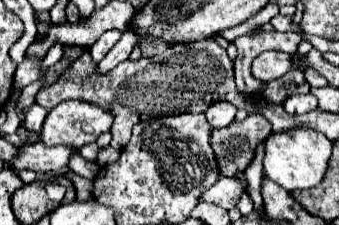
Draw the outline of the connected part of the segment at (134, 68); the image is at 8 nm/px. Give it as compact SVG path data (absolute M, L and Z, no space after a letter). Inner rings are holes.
M203 39L195 43L177 43L165 49L161 55L139 59L139 61L123 61L119 67L115 67L109 73L99 73L97 63L91 59L89 49L83 49L83 53L59 75L57 81L43 87L35 103L51 111L59 101L67 99L79 99L93 103L113 115L113 127L111 127L111 147L123 149L131 139L131 129L135 123L143 121L145 115L149 117L161 117L161 115L179 115L179 113L205 113L207 107L215 101L227 101L233 103L237 109L245 109L249 115L257 113L257 99L269 105L283 105L283 99L287 95L303 95L307 81L297 79L297 71L291 71L283 75L281 79L275 79L271 83L263 83L263 89L247 95L239 93L235 85L235 69L233 61L225 53L223 47L219 47L213 39ZM299 91L303 93L297 93Z

